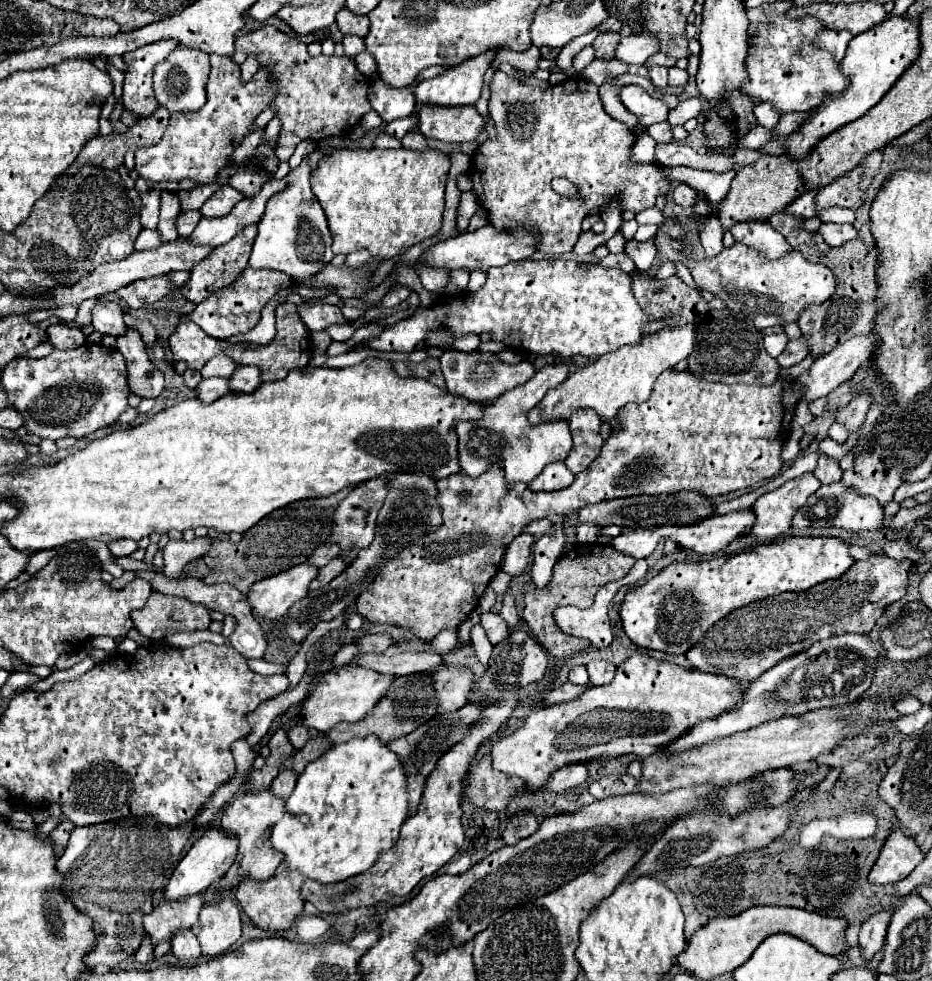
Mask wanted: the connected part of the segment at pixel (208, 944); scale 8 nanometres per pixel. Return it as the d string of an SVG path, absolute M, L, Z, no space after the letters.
M225 892L217 902L205 902L193 932L197 934L205 956L227 952L241 936L241 910Z

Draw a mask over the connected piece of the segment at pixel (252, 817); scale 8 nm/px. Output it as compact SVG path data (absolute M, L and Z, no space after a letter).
M261 790L261 792L247 792L239 798L233 798L225 808L223 808L223 818L221 818L221 828L229 834L239 836L239 854L231 870L225 874L221 880L219 888L231 888L237 886L237 882L255 878L255 880L267 880L275 874L277 866L283 862L283 854L273 850L271 846L271 826L285 814L285 800L273 794L271 790Z

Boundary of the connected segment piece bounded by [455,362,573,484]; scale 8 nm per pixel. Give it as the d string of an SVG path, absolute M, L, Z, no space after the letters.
M567 362L543 366L523 386L507 390L497 400L483 406L483 416L477 422L459 422L455 426L455 432L459 436L459 462L467 476L477 478L487 472L493 464L499 464L505 470L507 484L531 482L531 478L539 476L547 464L567 458L573 446L569 422L557 418L531 426L527 420L527 412L543 400L549 388L555 388L569 376L569 366L571 364Z

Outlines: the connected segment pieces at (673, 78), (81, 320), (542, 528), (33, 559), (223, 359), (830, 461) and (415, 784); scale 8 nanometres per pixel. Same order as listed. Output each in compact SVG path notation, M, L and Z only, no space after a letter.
M673 66L673 68L669 68L669 86L685 86L687 84L687 72L685 70L681 70L681 68L677 68L677 66Z
M97 300L83 302L83 304L79 306L77 316L75 316L75 320L73 320L73 322L79 326L79 328L85 328L85 326L89 326L89 324L91 324L91 308L95 306L95 302L97 302Z
M543 518L543 520L535 520L535 522L531 522L529 526L525 526L525 528L523 528L523 532L537 536L537 532L539 532L539 534L547 532L547 530L549 530L549 526L551 526L551 522Z
M45 550L45 552L35 552L35 554L31 554L29 556L29 562L27 562L27 566L25 566L25 572L27 574L35 574L35 572L39 572L47 562L49 562L49 558L55 554L55 550Z
M219 354L215 358L211 358L203 368L201 368L201 376L203 378L213 378L213 376L231 376L235 370L239 368L237 362L233 362L231 358Z
M819 454L817 468L815 468L815 476L817 476L823 484L841 480L841 468L839 468L839 462L837 462L835 458L829 458L829 456L825 456L825 454Z
M415 774L415 776L409 776L409 794L411 794L411 814L415 814L419 802L421 802L421 794L423 794L423 788L425 788L425 776L421 774Z

